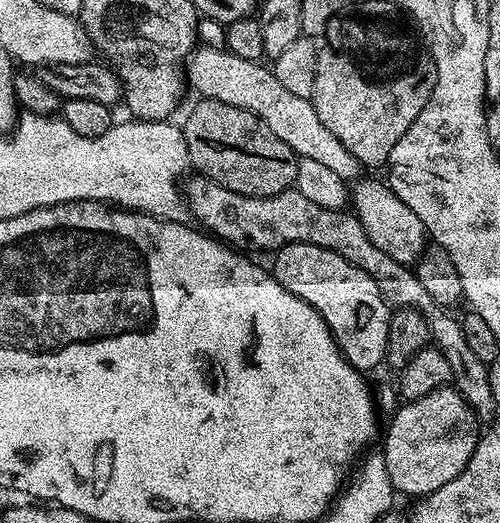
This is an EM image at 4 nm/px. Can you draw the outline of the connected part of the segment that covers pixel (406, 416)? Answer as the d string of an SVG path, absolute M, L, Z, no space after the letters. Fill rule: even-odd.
M455 387L435 389L430 395L422 395L422 399L404 401L389 421L392 422L382 446L386 471L393 490L411 499L425 497L438 491L438 487L446 487L450 479L458 479L468 467L482 436L475 411Z

